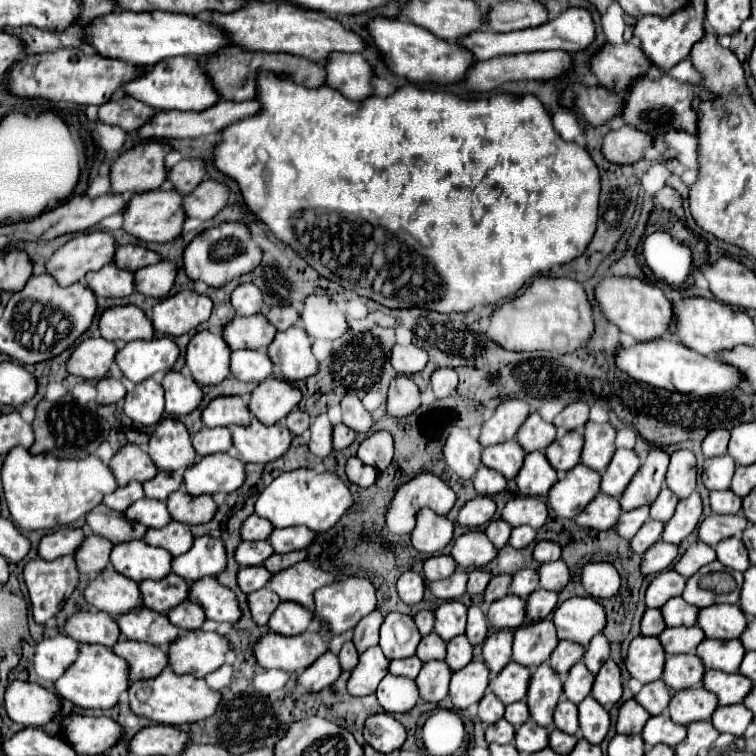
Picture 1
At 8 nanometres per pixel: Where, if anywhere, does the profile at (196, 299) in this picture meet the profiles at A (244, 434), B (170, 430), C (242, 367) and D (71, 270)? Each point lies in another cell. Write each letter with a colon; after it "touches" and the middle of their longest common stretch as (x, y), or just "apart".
A: apart
B: apart
C: apart
D: apart

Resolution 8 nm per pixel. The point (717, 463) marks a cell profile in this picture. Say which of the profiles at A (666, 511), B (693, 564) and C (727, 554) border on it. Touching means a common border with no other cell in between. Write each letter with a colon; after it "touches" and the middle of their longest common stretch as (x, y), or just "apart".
A: apart
B: apart
C: apart

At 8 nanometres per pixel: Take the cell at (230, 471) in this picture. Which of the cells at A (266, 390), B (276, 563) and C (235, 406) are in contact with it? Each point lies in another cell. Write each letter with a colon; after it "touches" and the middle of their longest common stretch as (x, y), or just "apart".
A: apart
B: apart
C: apart

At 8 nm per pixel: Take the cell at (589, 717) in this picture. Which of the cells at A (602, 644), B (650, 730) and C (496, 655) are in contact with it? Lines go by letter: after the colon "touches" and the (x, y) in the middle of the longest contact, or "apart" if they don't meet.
A: apart
B: apart
C: apart

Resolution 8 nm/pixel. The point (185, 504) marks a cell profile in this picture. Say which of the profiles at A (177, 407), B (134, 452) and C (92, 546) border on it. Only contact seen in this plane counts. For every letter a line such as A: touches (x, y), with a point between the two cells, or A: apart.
A: apart
B: apart
C: apart

